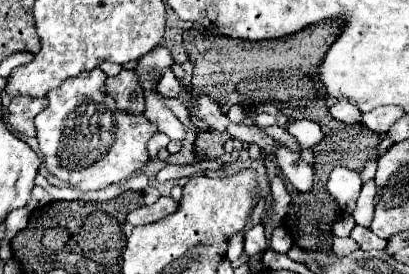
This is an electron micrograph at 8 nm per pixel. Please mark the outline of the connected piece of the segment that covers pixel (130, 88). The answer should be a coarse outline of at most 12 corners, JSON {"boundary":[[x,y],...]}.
{"boundary":[[136,70],[108,78],[118,108],[144,112],[146,96]]}

